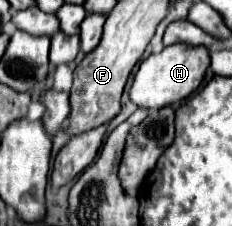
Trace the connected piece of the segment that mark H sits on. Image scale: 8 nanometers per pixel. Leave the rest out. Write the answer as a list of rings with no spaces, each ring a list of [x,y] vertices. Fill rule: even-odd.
[[[186,42],[172,44],[158,54],[150,54],[138,68],[134,76],[134,84],[130,88],[130,98],[134,104],[144,106],[148,110],[158,110],[174,102],[182,102],[188,98],[204,80],[206,70],[210,66],[210,52],[204,46],[190,46]]]

